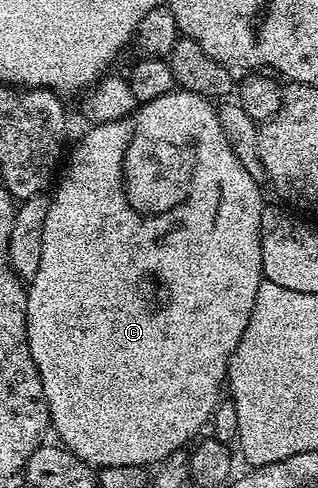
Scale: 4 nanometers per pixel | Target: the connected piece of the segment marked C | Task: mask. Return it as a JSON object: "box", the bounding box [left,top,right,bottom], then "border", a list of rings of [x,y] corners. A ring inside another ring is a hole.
{"box":[27,90,263,470],"border":[[[174,90],[163,94],[163,98],[140,105],[127,118],[92,125],[88,129],[90,132],[74,146],[65,177],[61,185],[59,180],[57,193],[52,193],[49,201],[39,270],[35,270],[35,278],[27,284],[27,342],[41,375],[51,428],[54,433],[57,431],[56,439],[97,470],[107,466],[156,466],[173,451],[184,449],[192,436],[202,435],[201,427],[208,422],[221,396],[221,388],[223,392],[229,374],[229,359],[235,346],[239,346],[239,338],[243,338],[243,330],[255,306],[255,294],[259,294],[263,279],[260,260],[262,185],[239,162],[213,104],[212,99],[194,92]],[[92,196],[101,215],[98,224],[89,224],[89,199]]]}

